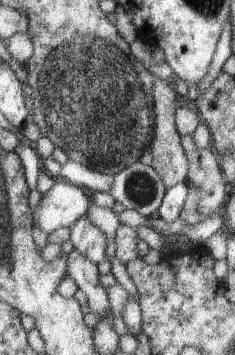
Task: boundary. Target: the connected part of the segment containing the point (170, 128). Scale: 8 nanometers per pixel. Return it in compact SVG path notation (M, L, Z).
M157 78L154 87L155 101L155 135L151 141L150 150L153 160L151 166L163 178L168 188L174 187L180 182L187 182L189 179L189 159L187 150L184 149L182 135L177 128L176 112L178 109L178 93L170 83L171 79Z

